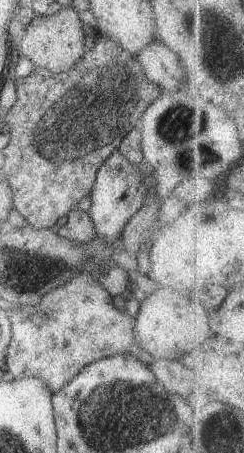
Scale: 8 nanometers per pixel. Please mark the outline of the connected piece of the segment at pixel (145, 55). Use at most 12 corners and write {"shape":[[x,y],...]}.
{"shape":[[158,39],[134,58],[147,80],[174,91],[179,57]]}

